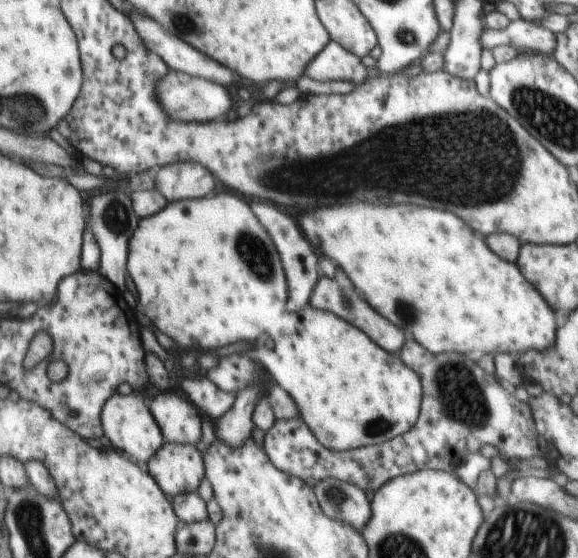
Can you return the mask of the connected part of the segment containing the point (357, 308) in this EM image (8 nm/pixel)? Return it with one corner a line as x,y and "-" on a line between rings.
320,277
318,283
316,283
316,287
314,287
314,291
312,291
309,304
316,309
332,312
334,315
344,319
344,321
356,325
356,327
362,329
374,343
377,343
388,353
398,355
402,346
405,344
405,331
403,329
398,329
396,325
392,325
390,321
386,321
384,317
378,315
364,299
360,299
360,295
358,295
352,287
344,287
344,289
342,289
336,281
332,281
332,279
328,279
328,277

